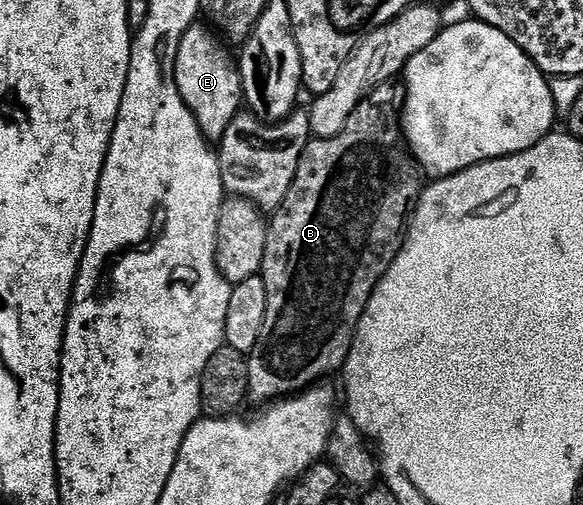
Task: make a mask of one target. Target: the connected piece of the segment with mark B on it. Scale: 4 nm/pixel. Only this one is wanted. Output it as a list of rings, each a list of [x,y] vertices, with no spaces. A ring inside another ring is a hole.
[[[361,102],[340,133],[334,134],[333,137],[309,140],[300,159],[294,182],[290,186],[286,198],[281,202],[279,208],[275,209],[274,215],[271,217],[268,245],[262,269],[262,275],[266,282],[266,298],[268,299],[266,302],[266,322],[262,326],[259,348],[248,356],[248,395],[253,401],[256,399],[264,400],[260,402],[275,402],[297,395],[305,388],[319,385],[323,381],[320,380],[323,376],[328,376],[331,372],[338,371],[339,368],[341,371],[347,365],[348,355],[356,337],[356,327],[359,326],[362,314],[370,302],[372,291],[378,286],[381,278],[388,273],[388,267],[394,263],[396,255],[400,252],[400,246],[404,243],[406,225],[409,223],[414,205],[420,199],[426,176],[420,166],[408,168],[408,164],[415,162],[416,158],[408,146],[408,137],[404,133],[401,117],[399,115],[391,116],[390,113],[384,112],[382,105],[370,103]]]

